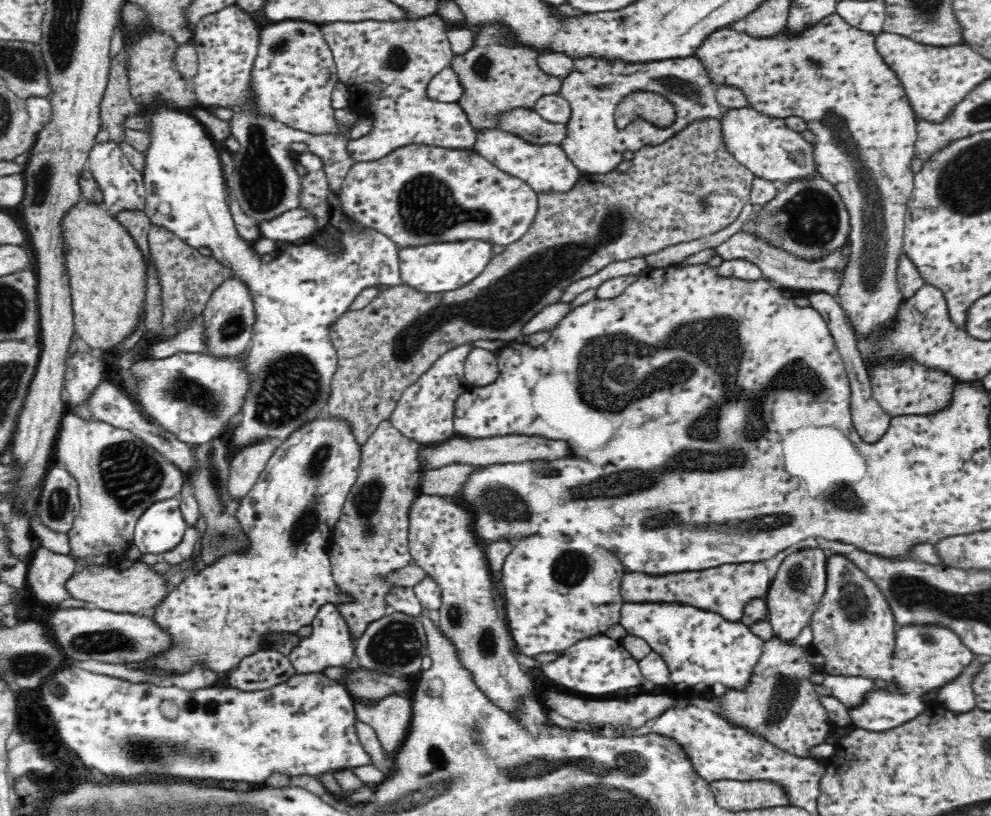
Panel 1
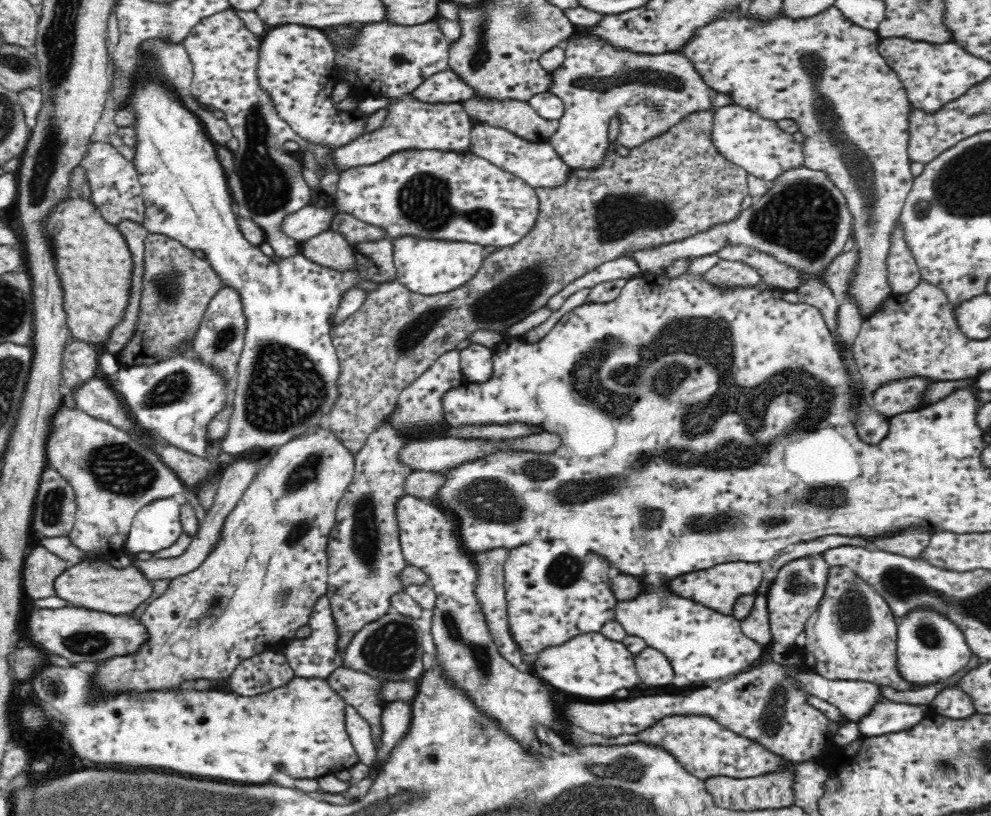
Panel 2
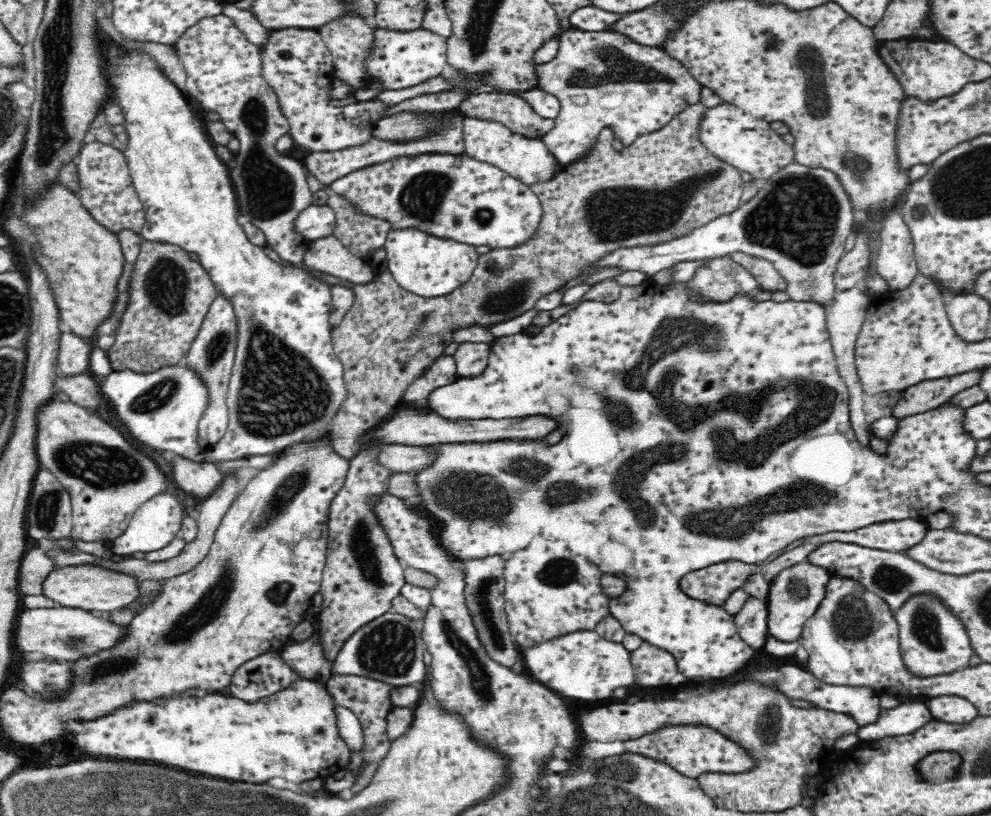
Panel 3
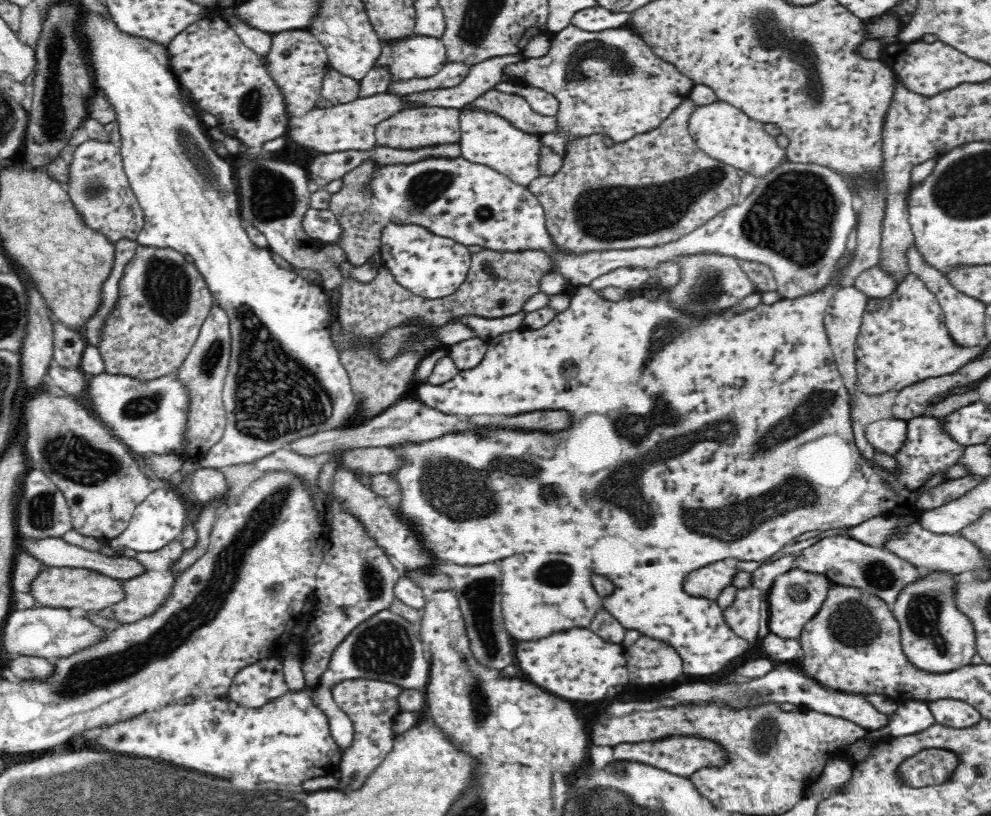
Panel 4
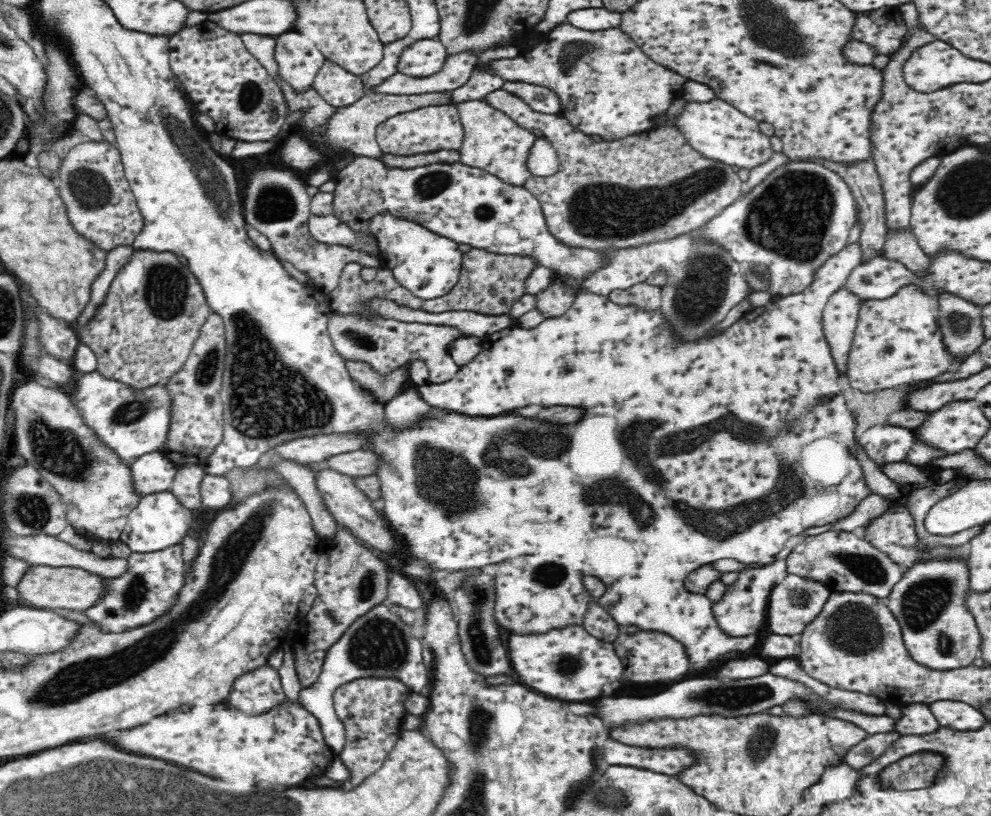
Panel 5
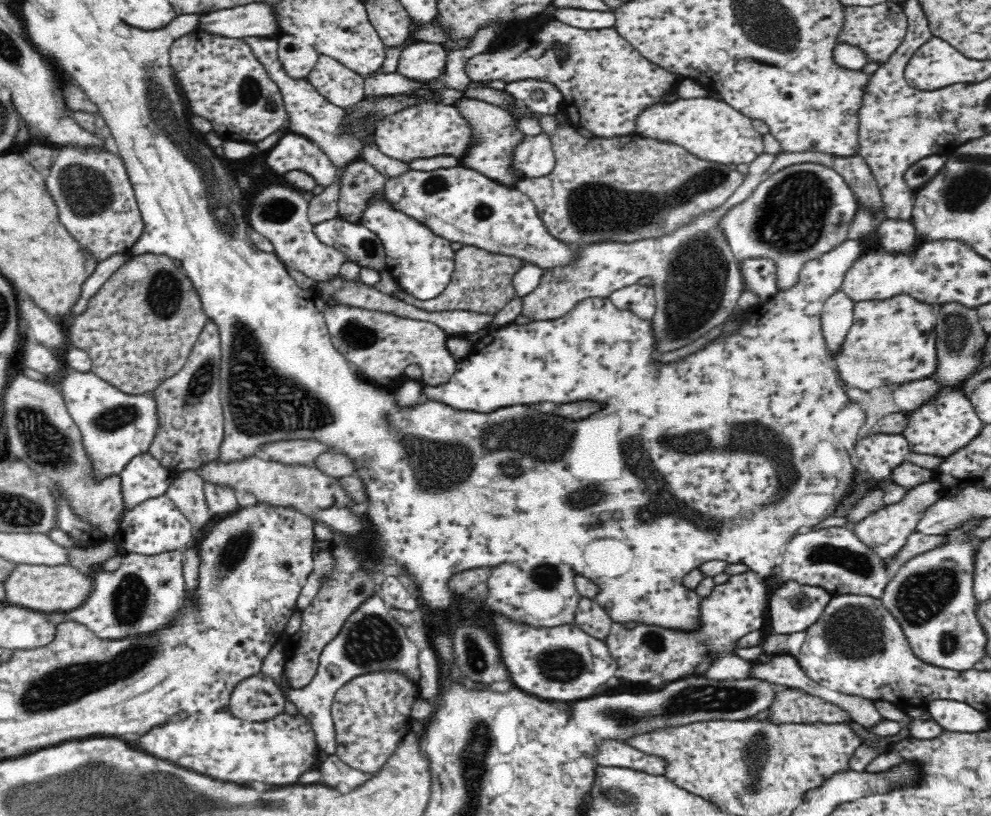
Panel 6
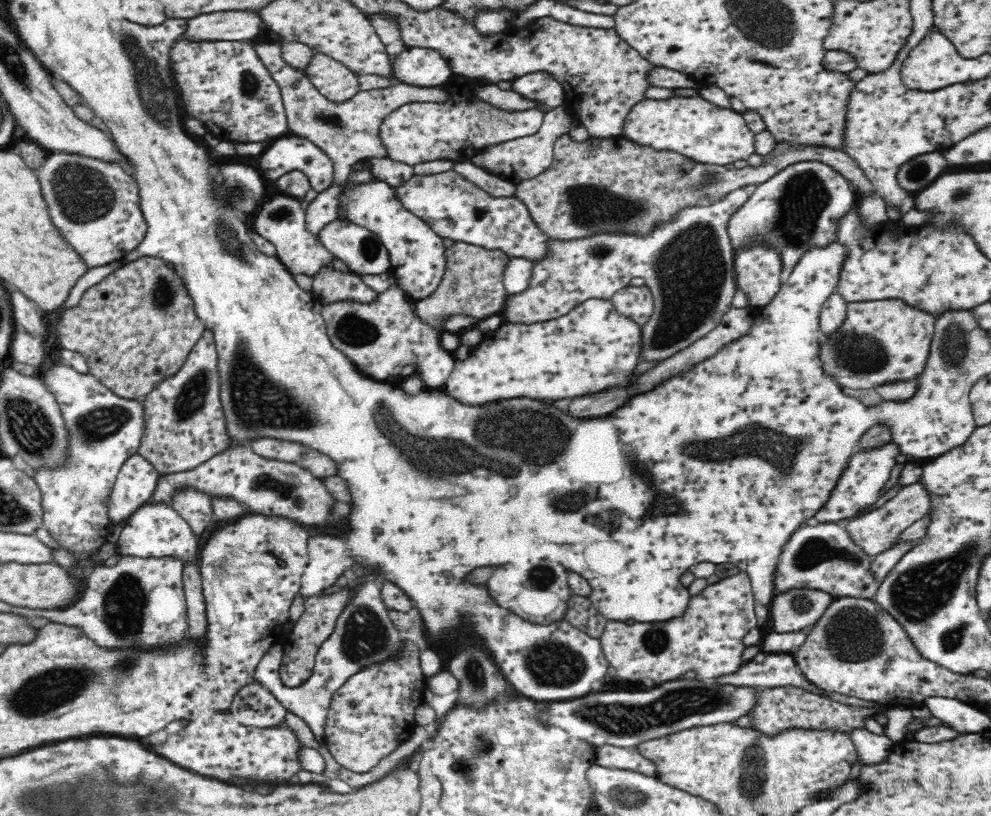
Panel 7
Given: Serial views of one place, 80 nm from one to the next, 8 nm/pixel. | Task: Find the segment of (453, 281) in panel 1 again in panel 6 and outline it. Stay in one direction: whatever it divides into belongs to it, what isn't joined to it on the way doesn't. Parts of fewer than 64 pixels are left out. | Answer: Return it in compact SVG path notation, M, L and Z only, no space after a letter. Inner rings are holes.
M386 192L368 198L368 204L366 204L366 208L362 210L362 214L360 214L359 223L374 232L374 234L377 234L378 238L382 241L384 250L386 251L386 270L388 270L388 273L395 279L398 288L400 288L402 292L410 294L415 299L425 301L436 298L436 296L445 289L447 282L450 280L451 272L453 271L454 250L450 242L434 234L434 231L431 231L430 227L427 227L424 223L418 221L418 219L396 209L396 207L390 203Z

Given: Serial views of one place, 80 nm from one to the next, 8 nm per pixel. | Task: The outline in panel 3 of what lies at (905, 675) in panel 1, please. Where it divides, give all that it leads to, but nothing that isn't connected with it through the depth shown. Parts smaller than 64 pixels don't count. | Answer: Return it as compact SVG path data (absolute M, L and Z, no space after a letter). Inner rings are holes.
M935 594L910 595L897 609L894 618L899 624L900 650L906 667L918 676L948 674L969 667L975 653L965 622ZM925 706L892 708L892 710L881 710L878 722L874 725L860 726L857 734L860 742L882 737L901 737L920 730L932 721L935 721L935 718Z

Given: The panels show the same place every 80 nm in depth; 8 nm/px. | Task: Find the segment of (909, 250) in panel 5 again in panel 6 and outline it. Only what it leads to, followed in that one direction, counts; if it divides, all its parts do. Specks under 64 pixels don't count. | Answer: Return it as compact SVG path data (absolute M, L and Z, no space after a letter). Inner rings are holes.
M886 218L878 226L882 245L890 251L905 251L916 244L915 226L907 220Z

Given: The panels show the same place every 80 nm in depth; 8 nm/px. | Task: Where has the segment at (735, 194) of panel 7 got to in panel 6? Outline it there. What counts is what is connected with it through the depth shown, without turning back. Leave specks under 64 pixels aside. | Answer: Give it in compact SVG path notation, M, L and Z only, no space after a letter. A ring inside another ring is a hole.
M765 152L756 156L749 164L746 181L721 205L698 213L667 233L635 241L602 239L570 245L575 255L568 266L564 263L542 268L534 290L519 297L519 315L533 321L561 318L586 298L609 298L612 293L641 278L650 278L657 302L654 318L649 321L652 323L654 356L678 350L706 336L712 328L727 320L744 290L739 260L734 256L720 222L767 178L763 172L773 158L774 154Z

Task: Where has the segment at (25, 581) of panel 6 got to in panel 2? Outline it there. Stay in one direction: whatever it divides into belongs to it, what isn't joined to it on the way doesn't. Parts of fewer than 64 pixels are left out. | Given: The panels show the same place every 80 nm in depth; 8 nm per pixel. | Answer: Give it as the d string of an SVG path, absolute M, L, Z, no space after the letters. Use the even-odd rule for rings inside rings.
M88 557L83 562L66 567L52 581L54 595L70 606L86 608L112 615L134 612L152 594L152 582L146 580L133 566L116 569L107 558Z

